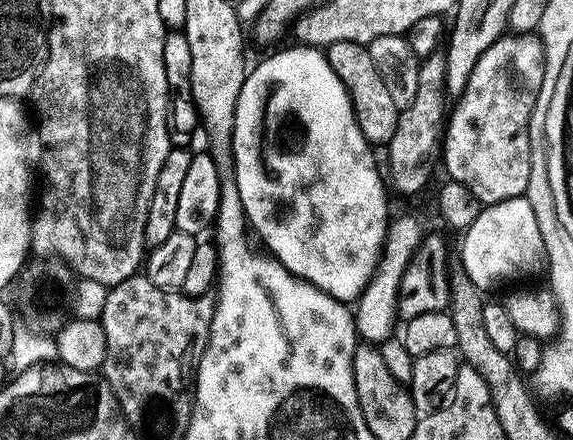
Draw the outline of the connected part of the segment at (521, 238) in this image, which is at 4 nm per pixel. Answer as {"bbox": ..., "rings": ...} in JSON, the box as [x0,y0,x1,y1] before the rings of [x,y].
{"bbox":[458,196,546,291],"rings":[[[527,196],[512,197],[508,201],[481,208],[478,219],[474,219],[469,229],[463,230],[464,242],[460,245],[458,261],[481,291],[489,291],[495,285],[512,281],[515,277],[528,277],[539,269],[541,272],[546,258],[534,213]]]}

